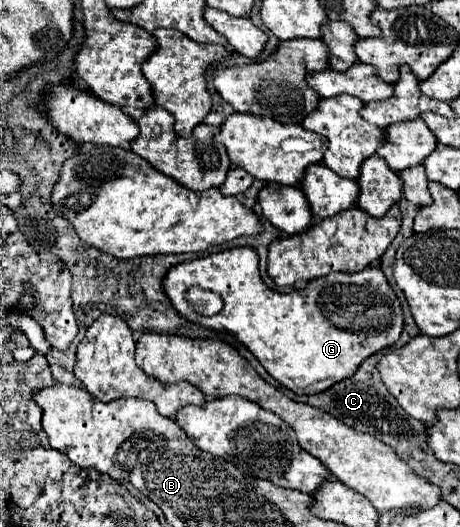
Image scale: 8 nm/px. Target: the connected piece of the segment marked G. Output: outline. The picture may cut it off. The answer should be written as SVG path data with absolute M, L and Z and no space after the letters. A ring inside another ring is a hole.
M235 247L171 267L165 293L189 321L237 335L277 383L299 395L321 393L353 377L367 357L397 343L405 325L401 303L399 299L395 303L395 291L379 267L351 275L329 273L301 291L275 293L261 281L259 257L251 247ZM193 285L219 293L225 301L221 313L213 317L197 313L185 297Z

